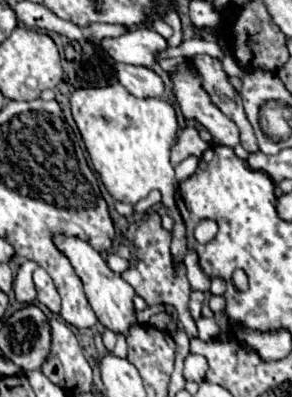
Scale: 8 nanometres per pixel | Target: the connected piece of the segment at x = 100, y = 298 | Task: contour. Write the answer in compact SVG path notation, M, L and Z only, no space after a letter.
M56 236L54 240L56 240L56 246L60 248L60 252L68 256L68 260L74 266L76 274L84 282L84 294L86 294L96 318L100 320L100 324L104 328L112 330L114 334L128 336L130 328L138 324L134 302L132 302L134 296L136 296L134 288L130 284L126 284L122 278L118 278L114 272L110 272L108 264L100 256L100 252L96 252L88 242L80 240L80 238L66 238L66 236Z

